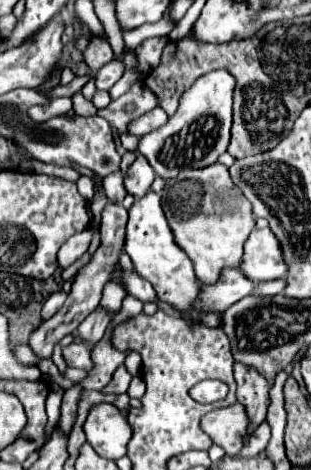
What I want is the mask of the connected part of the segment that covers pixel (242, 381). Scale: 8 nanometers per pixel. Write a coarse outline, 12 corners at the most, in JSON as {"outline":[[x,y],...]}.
{"outline":[[235,364],[237,402],[253,432],[267,416],[271,382],[257,370]]}

